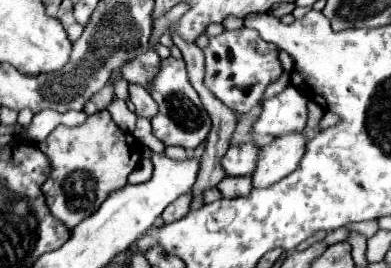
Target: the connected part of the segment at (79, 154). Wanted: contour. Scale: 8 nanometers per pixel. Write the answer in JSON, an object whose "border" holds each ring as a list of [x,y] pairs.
{"border":[[[108,111],[88,115],[88,119],[78,127],[60,125],[46,141],[38,143],[38,147],[52,161],[52,173],[42,185],[46,203],[54,217],[64,221],[68,229],[76,227],[86,215],[92,215],[94,207],[100,207],[110,193],[122,189],[128,175],[142,159],[140,141],[134,139],[132,133],[122,131]]]}

